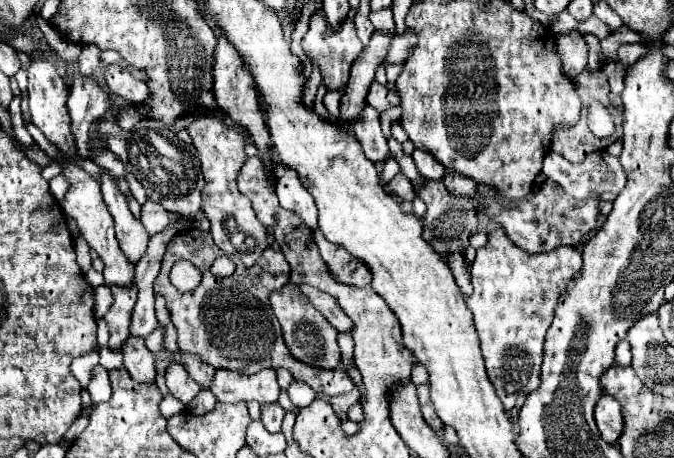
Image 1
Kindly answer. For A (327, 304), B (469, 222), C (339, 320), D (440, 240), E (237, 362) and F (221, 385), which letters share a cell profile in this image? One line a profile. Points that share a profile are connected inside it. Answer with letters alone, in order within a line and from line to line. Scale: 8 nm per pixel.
A C
B D
E
F

